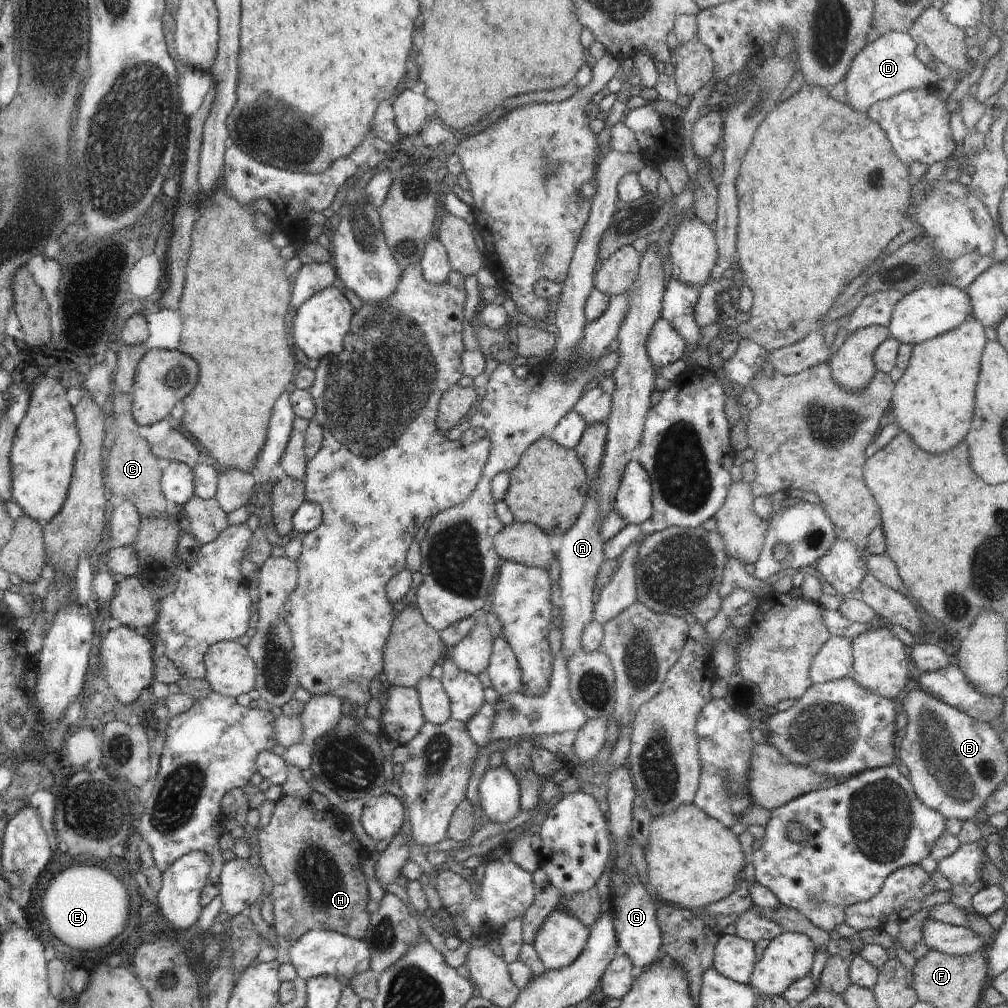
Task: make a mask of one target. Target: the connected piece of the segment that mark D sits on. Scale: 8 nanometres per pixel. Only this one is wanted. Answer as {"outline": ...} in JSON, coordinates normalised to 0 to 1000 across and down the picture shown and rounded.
{"outline":[[[881,31],[859,45],[845,59],[836,85],[845,109],[858,111],[866,103],[886,96],[888,93],[913,88],[927,88],[931,72],[916,63],[909,55],[910,44],[897,31]]]}

